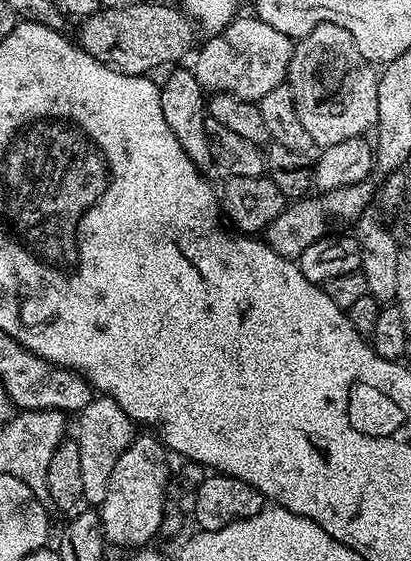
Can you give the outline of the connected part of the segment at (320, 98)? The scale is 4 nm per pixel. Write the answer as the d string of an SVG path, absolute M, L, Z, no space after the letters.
M320 23L308 31L308 35L294 41L294 50L286 68L285 84L290 86L294 96L296 115L300 119L300 127L308 131L315 146L325 147L332 143L344 143L344 139L362 137L373 130L378 123L378 78L374 73L375 66L360 55L356 41L348 31L344 31L336 23Z

